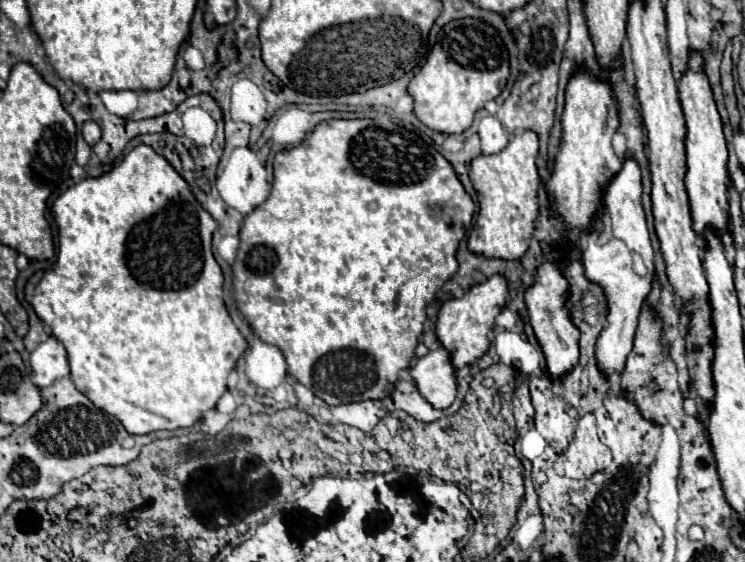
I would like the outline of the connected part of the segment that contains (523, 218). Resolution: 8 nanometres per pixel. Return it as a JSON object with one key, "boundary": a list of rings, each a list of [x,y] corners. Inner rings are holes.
{"boundary":[[[532,130],[512,136],[510,144],[490,156],[478,156],[470,164],[470,180],[478,194],[478,220],[470,232],[468,246],[476,254],[486,254],[486,258],[518,260],[526,254],[530,238],[538,222],[538,186],[540,176],[536,168],[538,156],[538,134]]]}

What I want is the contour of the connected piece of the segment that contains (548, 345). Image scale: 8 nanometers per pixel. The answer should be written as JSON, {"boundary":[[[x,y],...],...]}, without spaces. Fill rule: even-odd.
{"boundary":[[[544,246],[544,254],[548,260],[538,268],[538,282],[530,286],[530,290],[526,290],[524,298],[526,298],[530,324],[548,360],[548,372],[552,376],[562,376],[564,372],[572,370],[578,364],[578,328],[572,326],[568,318],[568,310],[564,308],[564,300],[568,296],[568,280],[560,274],[554,262],[554,258],[564,252],[562,250],[556,252],[552,246]]]}

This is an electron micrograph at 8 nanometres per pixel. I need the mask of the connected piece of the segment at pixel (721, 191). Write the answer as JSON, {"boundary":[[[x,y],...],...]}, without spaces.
{"boundary":[[[690,50],[686,60],[686,70],[678,82],[678,94],[686,120],[686,138],[684,138],[686,168],[688,168],[686,190],[690,196],[694,230],[698,236],[702,236],[702,230],[706,226],[714,226],[716,230],[728,228],[728,190],[726,190],[728,150],[722,132],[722,120],[716,110],[708,76],[704,72],[704,58],[700,50]]]}

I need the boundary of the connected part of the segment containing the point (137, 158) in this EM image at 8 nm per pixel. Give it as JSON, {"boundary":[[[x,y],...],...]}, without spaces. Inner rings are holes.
{"boundary":[[[138,144],[132,152],[124,156],[120,164],[116,164],[110,172],[104,172],[96,178],[84,178],[78,184],[70,186],[64,194],[60,194],[52,204],[52,214],[58,224],[58,258],[50,270],[44,270],[42,278],[34,284],[34,280],[26,282],[26,300],[32,304],[34,296],[34,312],[42,322],[46,322],[68,352],[68,362],[72,370],[72,382],[86,394],[98,408],[116,416],[130,434],[150,434],[158,430],[176,430],[194,426],[200,416],[214,408],[218,398],[228,390],[228,376],[236,368],[238,358],[247,349],[246,338],[240,334],[236,324],[232,322],[224,298],[222,298],[222,270],[212,254],[212,236],[218,228],[216,220],[202,208],[202,204],[192,194],[190,184],[174,170],[174,166],[160,154],[154,152],[148,144]]]}

